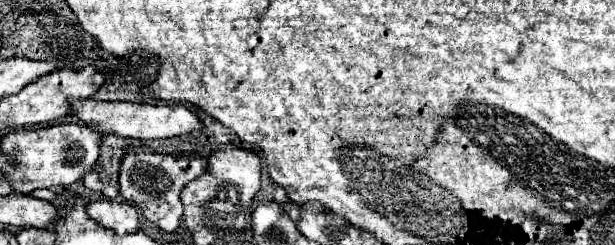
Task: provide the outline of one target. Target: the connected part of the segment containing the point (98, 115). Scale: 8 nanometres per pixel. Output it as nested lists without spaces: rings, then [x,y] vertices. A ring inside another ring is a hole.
[[[88,98],[88,100],[76,100],[72,106],[72,114],[76,114],[86,124],[94,122],[104,132],[114,132],[118,136],[138,138],[142,142],[184,136],[184,134],[190,134],[194,130],[204,128],[200,118],[182,104],[154,106],[154,104],[138,104],[138,102],[102,102],[102,100]]]

